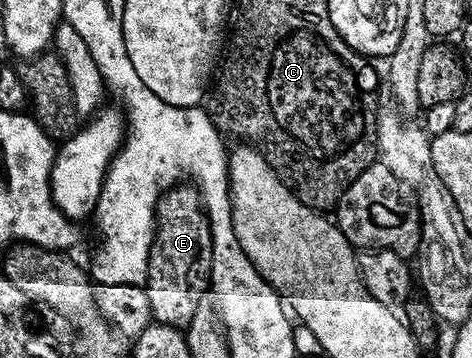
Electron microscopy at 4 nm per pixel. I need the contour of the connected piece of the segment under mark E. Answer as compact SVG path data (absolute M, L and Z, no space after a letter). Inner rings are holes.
M177 184L160 196L156 206L156 234L152 237L152 247L148 257L146 289L150 296L153 319L162 326L186 328L198 312L198 304L205 301L212 278L212 229L204 209L204 199L192 184Z

